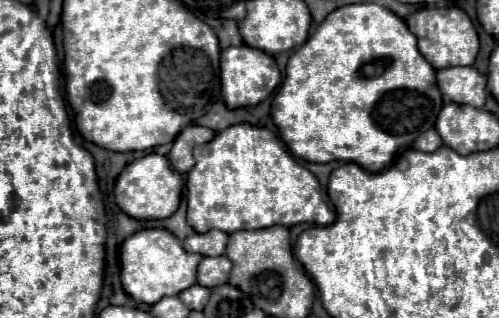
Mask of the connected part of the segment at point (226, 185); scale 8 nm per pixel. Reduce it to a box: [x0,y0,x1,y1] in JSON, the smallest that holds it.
[186,122,336,232]

